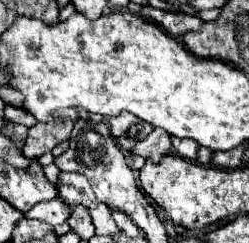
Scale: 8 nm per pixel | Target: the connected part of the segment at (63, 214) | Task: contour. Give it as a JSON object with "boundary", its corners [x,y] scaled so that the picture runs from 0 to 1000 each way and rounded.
{"boundary":[[[221,815],[173,840],[141,840],[141,856],[124,856],[116,872],[100,872],[100,897],[149,897],[149,905],[189,905],[197,922],[229,930],[245,914],[261,914],[277,889],[277,864],[261,856],[253,823]]]}

